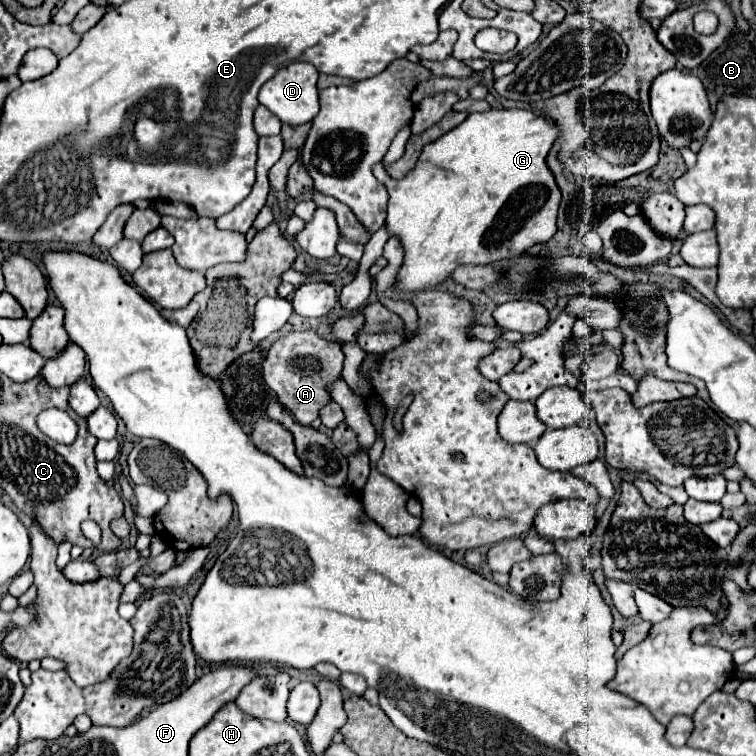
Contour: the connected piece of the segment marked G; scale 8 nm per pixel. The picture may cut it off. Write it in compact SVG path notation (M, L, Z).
M488 110L482 114L468 114L468 118L454 130L428 144L422 150L414 172L402 180L391 178L382 161L375 164L373 173L390 194L386 218L388 232L400 236L406 252L398 272L398 288L404 292L424 290L446 280L458 264L492 264L494 260L528 252L538 242L548 242L556 232L560 188L546 164L546 156L558 134L560 126L532 110Z

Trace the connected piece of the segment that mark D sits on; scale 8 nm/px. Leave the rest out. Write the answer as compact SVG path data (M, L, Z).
M294 62L290 66L284 66L276 72L274 78L270 78L258 94L258 100L262 106L266 106L272 114L276 114L284 124L306 124L318 114L318 70L314 70L308 62Z

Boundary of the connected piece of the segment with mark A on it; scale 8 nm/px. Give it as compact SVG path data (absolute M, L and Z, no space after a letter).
M312 330L288 332L284 338L276 340L268 350L262 374L264 382L276 392L280 404L292 414L292 418L302 426L310 426L318 418L318 412L332 402L328 388L334 380L340 378L342 362L344 354L338 342L320 338Z

